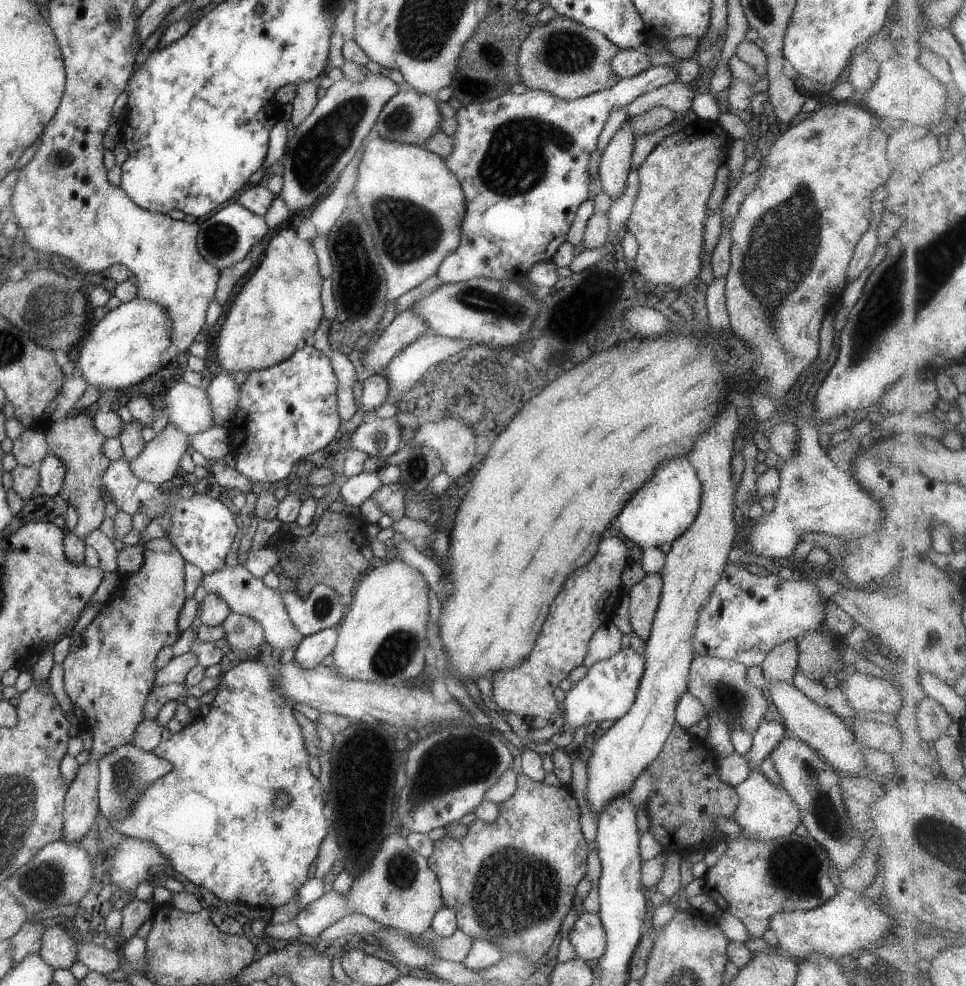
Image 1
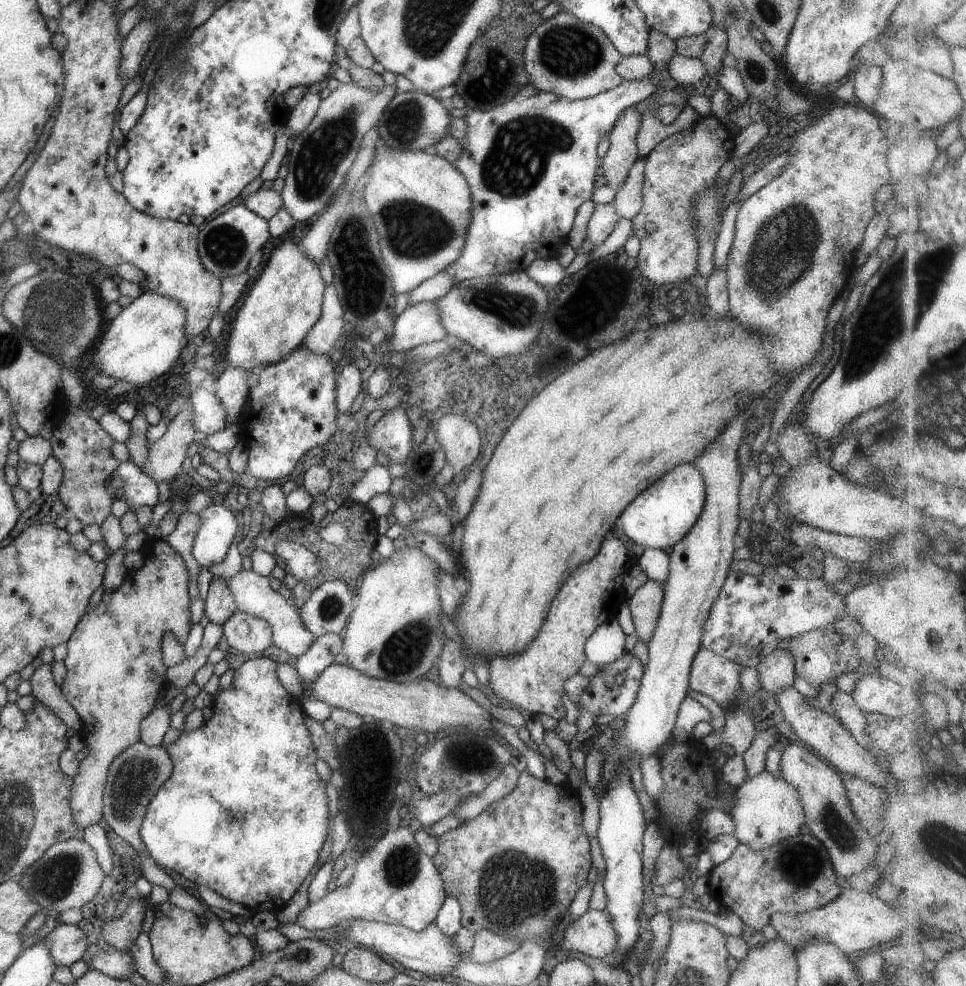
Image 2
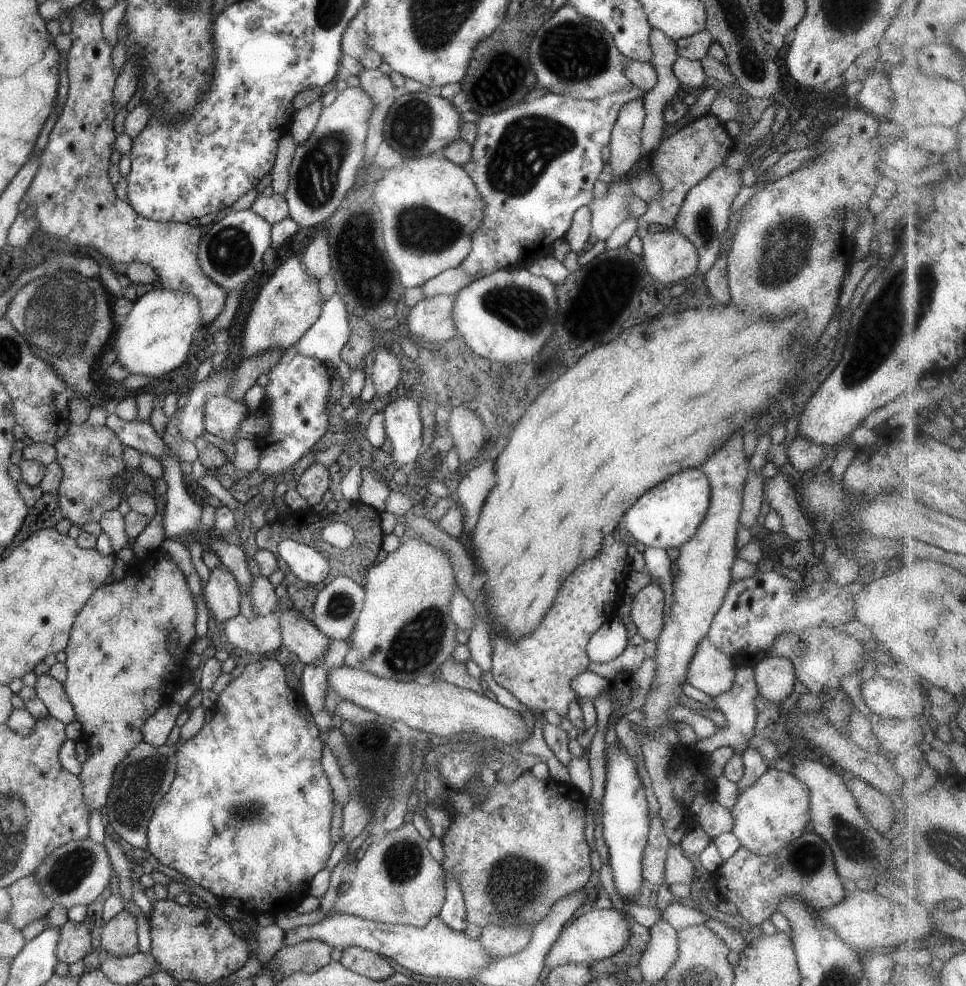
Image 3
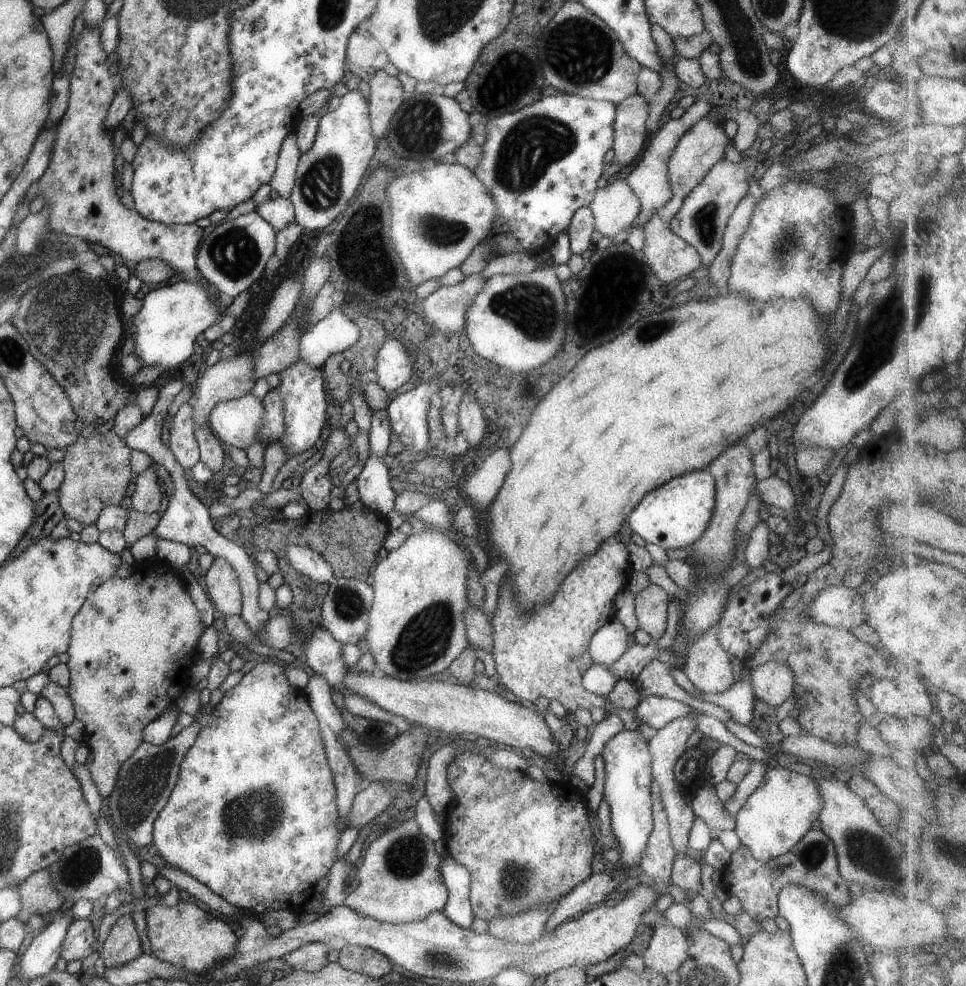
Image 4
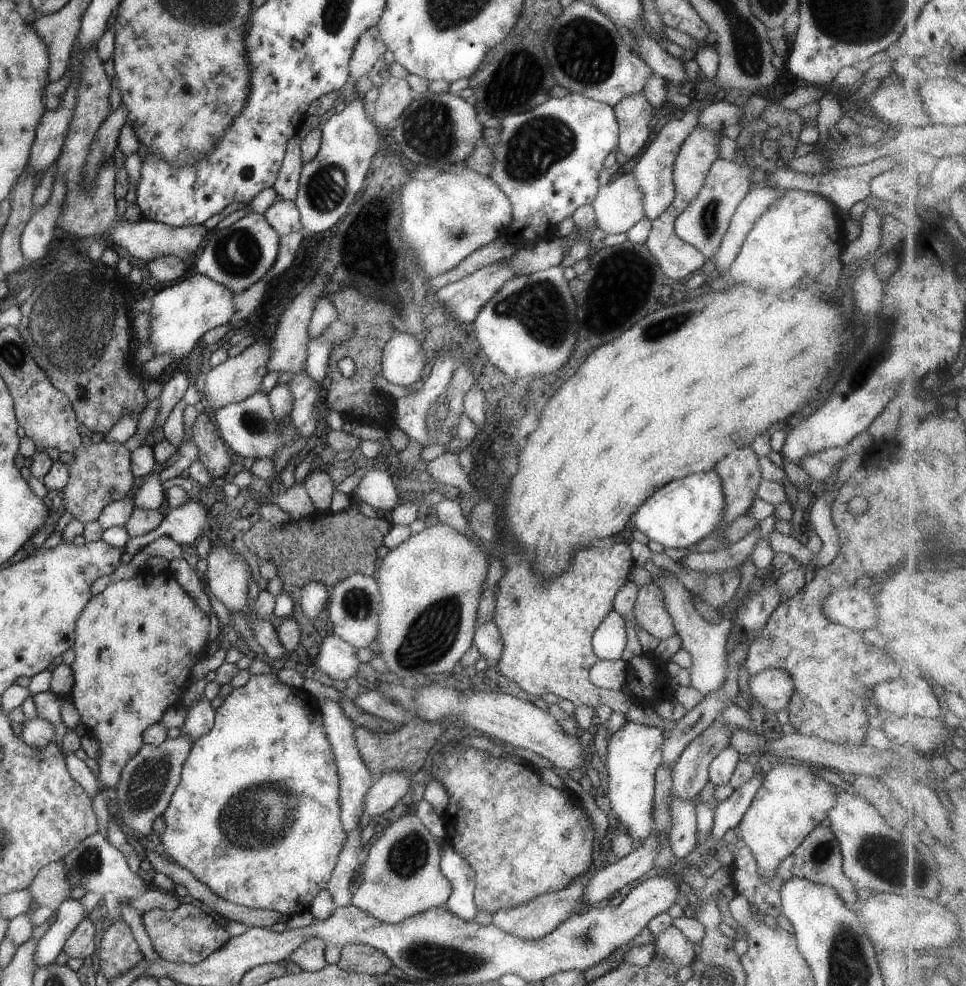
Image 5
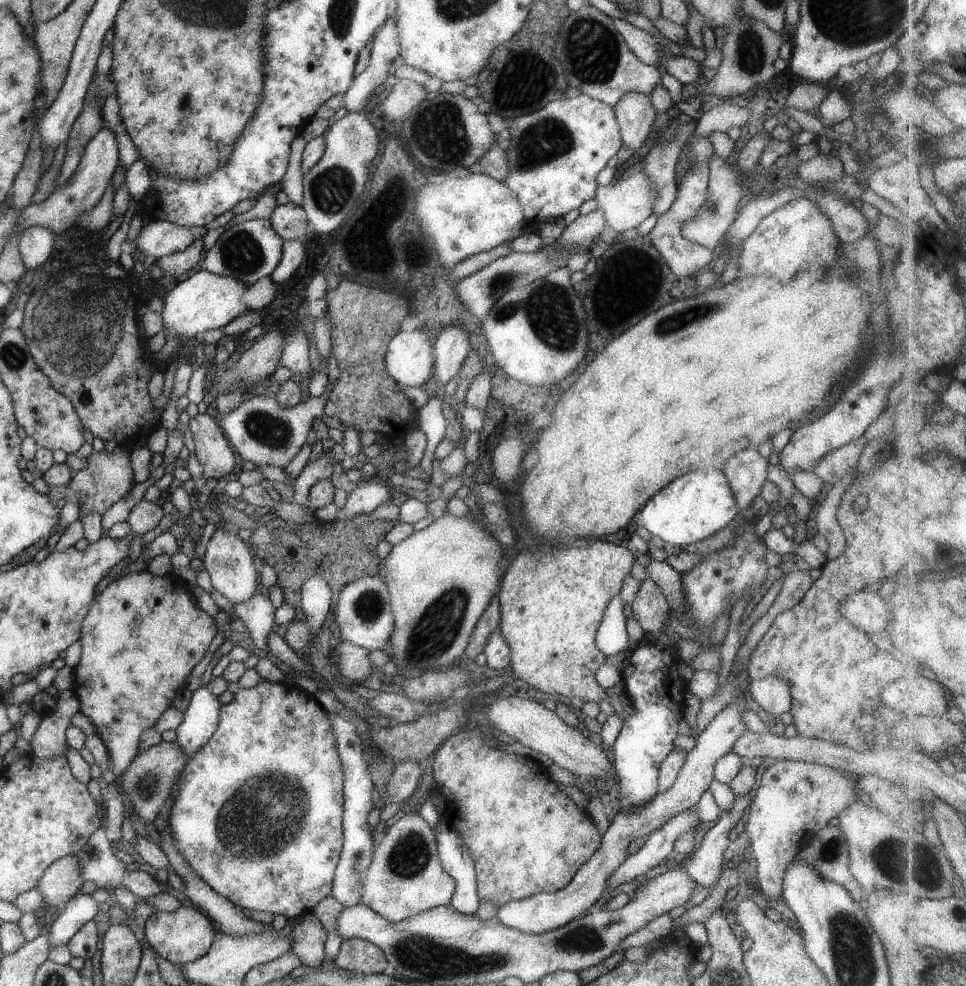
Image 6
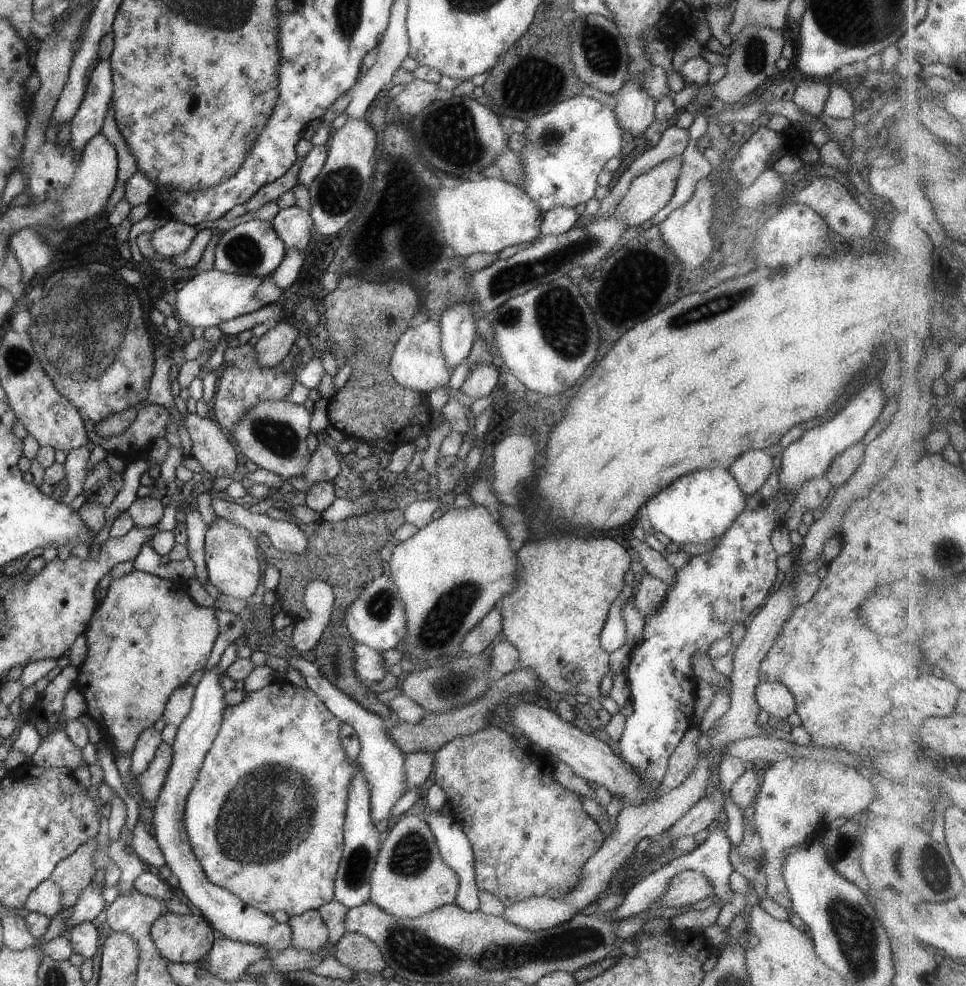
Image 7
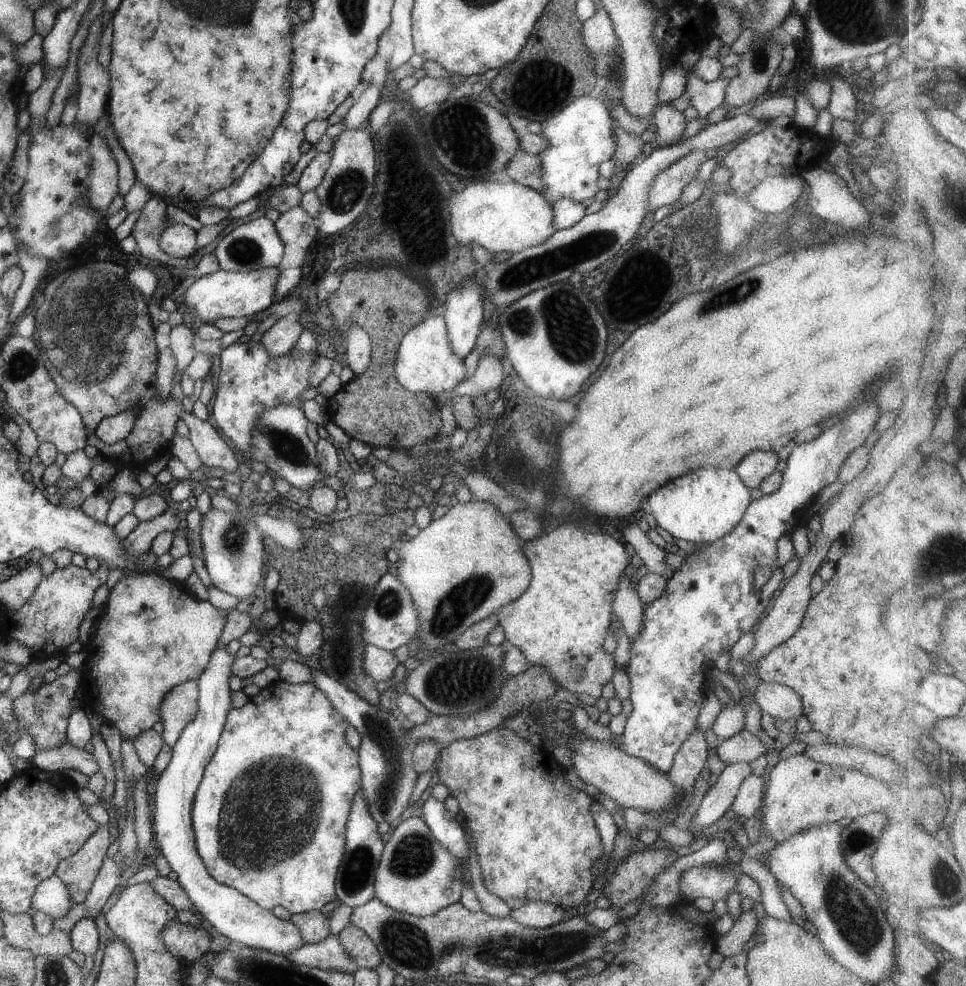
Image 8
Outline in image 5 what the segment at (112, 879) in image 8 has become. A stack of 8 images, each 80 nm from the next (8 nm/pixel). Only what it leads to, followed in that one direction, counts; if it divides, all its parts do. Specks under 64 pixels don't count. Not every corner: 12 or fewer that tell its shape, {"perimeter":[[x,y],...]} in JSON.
{"perimeter":[[65,899],[37,940],[36,968],[55,962],[66,938],[87,917],[79,899]]}

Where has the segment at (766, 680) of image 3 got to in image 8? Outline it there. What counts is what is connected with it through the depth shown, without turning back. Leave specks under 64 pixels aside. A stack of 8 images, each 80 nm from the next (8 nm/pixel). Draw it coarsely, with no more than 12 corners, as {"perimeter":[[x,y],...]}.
{"perimeter":[[759,680],[752,699],[774,720],[803,715],[788,686]]}

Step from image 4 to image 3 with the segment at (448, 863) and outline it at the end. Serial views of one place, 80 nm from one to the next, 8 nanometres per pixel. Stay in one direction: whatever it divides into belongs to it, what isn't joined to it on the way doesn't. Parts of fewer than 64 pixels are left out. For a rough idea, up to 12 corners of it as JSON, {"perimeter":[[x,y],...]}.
{"perimeter":[[444,874],[446,895],[437,918],[463,931],[468,922],[459,881]]}

